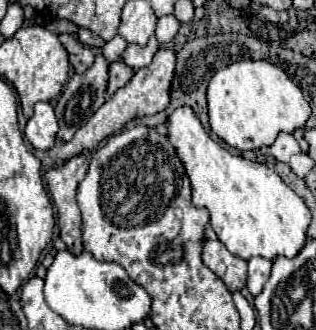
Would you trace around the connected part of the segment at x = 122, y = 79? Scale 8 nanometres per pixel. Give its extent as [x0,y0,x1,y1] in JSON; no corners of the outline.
[107,62,133,94]

